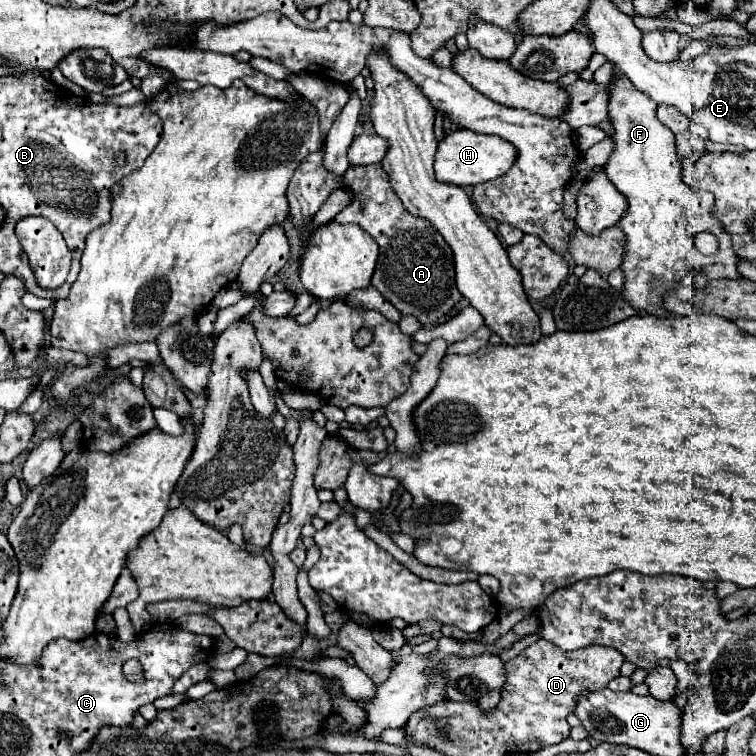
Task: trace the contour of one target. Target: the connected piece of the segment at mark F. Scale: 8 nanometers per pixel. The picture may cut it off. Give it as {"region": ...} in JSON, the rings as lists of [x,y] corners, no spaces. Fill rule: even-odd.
{"region":[[[614,74],[616,82],[612,86],[612,96],[610,96],[610,104],[608,104],[608,112],[610,112],[610,120],[614,126],[614,152],[610,154],[604,170],[606,176],[610,178],[610,182],[628,198],[628,212],[622,218],[622,222],[618,224],[624,232],[626,232],[626,256],[622,262],[622,272],[624,272],[624,286],[620,290],[622,298],[636,310],[660,316],[660,318],[672,318],[674,314],[668,312],[664,308],[664,298],[682,284],[682,280],[686,278],[688,272],[696,270],[696,286],[702,288],[708,280],[740,280],[742,274],[738,272],[738,254],[732,248],[732,238],[724,232],[720,220],[716,220],[712,216],[714,212],[714,196],[706,190],[692,190],[686,186],[686,182],[682,180],[682,164],[680,158],[676,154],[676,136],[656,118],[656,104],[644,94],[638,92],[630,80],[626,80],[626,76],[622,74]],[[698,232],[712,232],[718,240],[720,240],[720,250],[712,256],[704,256],[700,254],[700,250],[696,248],[696,234]]]}

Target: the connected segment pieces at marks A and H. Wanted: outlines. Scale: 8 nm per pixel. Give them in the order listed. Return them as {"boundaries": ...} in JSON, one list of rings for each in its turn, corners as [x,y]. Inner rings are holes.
{"boundaries":[[[[380,164],[350,166],[344,174],[344,186],[350,186],[354,190],[354,200],[334,220],[342,224],[358,224],[380,246],[372,286],[376,286],[378,292],[404,316],[410,314],[424,326],[434,326],[462,298],[456,288],[452,248],[428,220],[412,216],[404,208],[402,200],[390,184],[390,176],[382,170]],[[394,238],[396,248],[390,248]]],[[[456,130],[444,136],[438,144],[438,152],[434,158],[436,178],[442,182],[450,182],[456,186],[476,186],[482,182],[490,182],[498,176],[504,176],[518,158],[518,150],[500,136],[480,134],[472,130]]]]}

